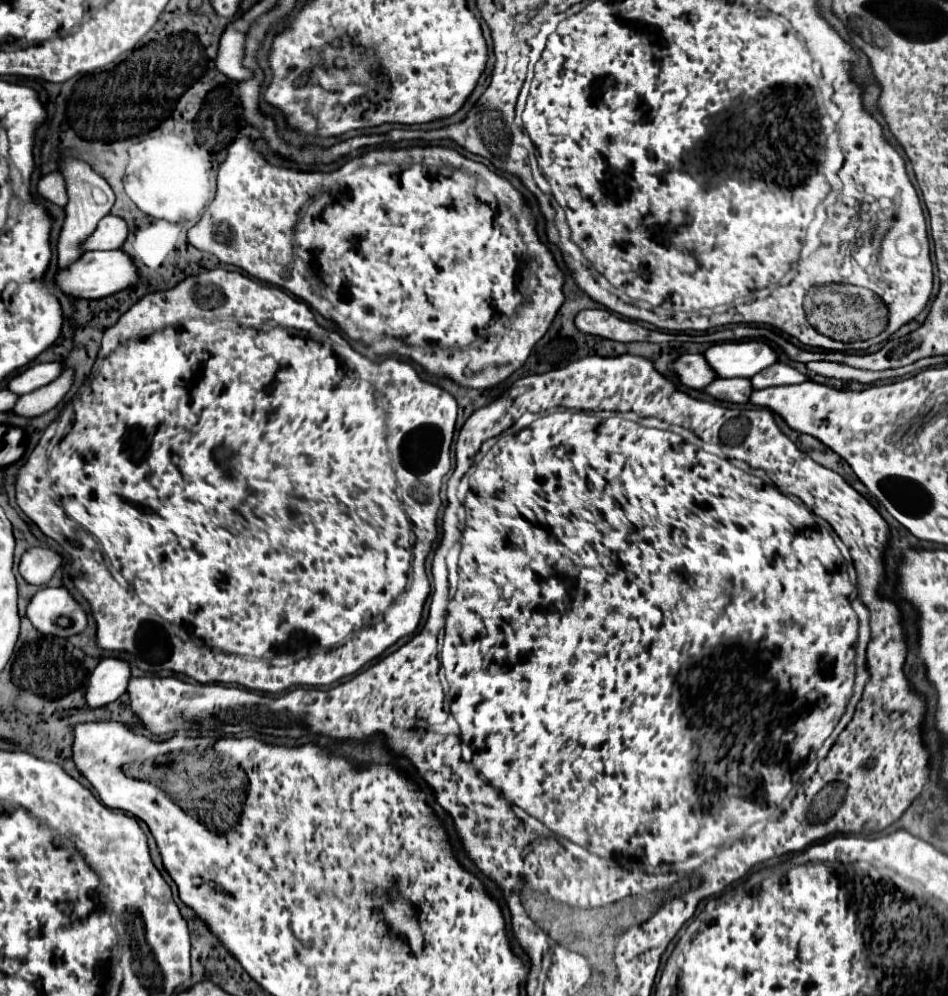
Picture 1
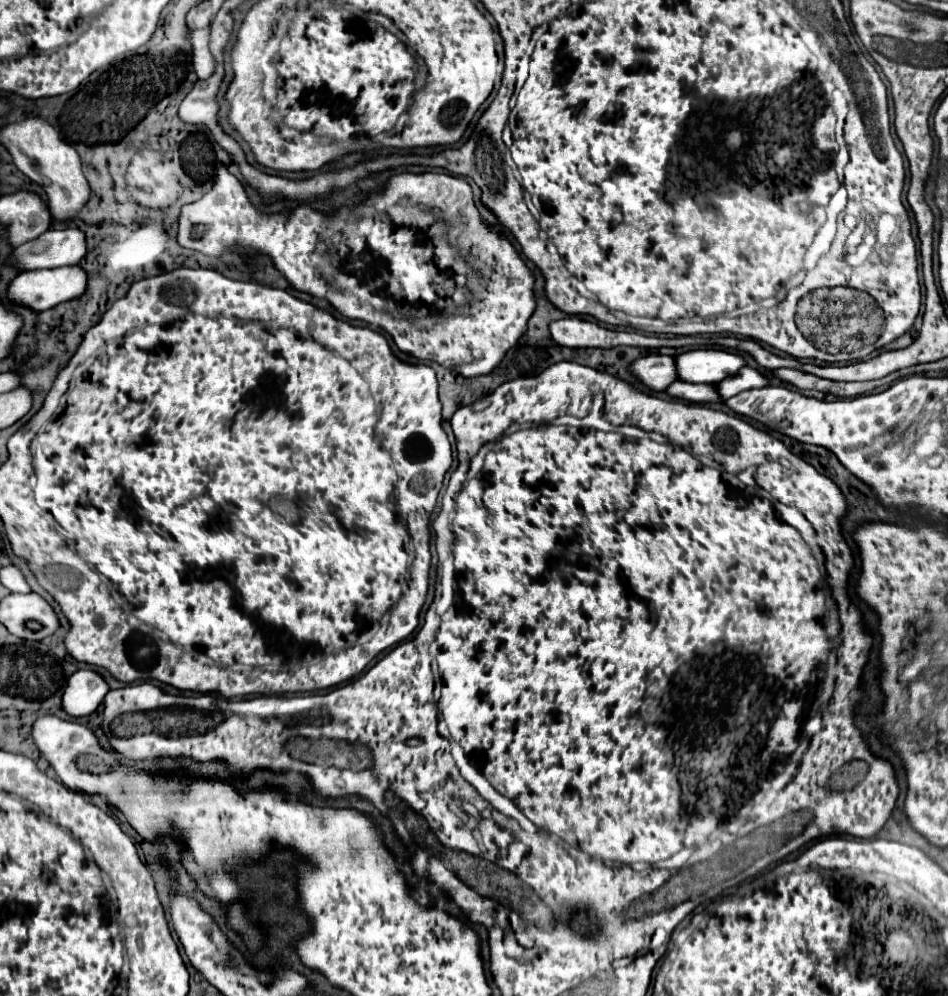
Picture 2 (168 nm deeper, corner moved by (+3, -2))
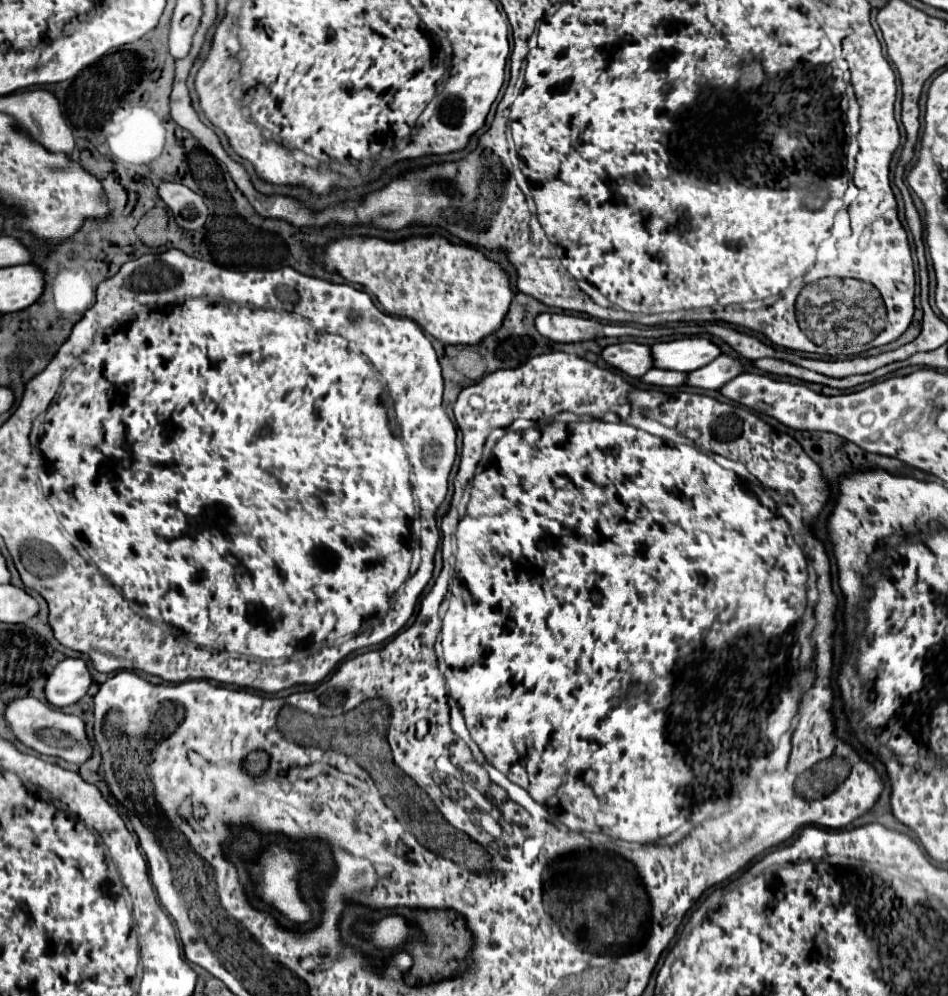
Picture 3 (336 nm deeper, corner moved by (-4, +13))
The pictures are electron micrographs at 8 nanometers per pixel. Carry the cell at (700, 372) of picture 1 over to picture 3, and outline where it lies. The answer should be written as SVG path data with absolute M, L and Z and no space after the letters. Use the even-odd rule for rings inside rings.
M617 343L603 349L603 359L631 377L643 377L653 369L653 351L641 343Z

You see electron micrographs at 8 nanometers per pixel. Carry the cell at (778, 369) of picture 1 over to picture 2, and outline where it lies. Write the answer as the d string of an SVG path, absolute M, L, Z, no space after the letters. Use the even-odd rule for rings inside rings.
M740 368L740 372L736 372L734 376L726 376L726 380L720 380L716 386L716 392L720 396L720 400L728 400L730 396L742 392L742 390L750 390L750 388L762 388L766 386L768 380L754 368Z

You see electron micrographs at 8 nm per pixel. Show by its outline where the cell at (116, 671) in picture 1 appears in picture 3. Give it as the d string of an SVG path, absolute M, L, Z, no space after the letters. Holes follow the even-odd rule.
M65 659L53 673L49 675L49 683L45 687L47 701L55 707L67 707L77 703L89 687L93 685L93 677L83 659Z

